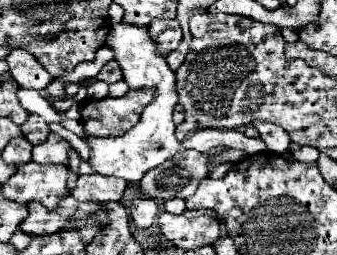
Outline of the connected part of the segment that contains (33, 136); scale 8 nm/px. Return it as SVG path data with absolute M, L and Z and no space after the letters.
M30 115L28 121L26 121L20 129L22 129L24 137L26 137L32 145L40 145L40 143L48 137L48 133L50 133L48 123L46 123L40 115Z

